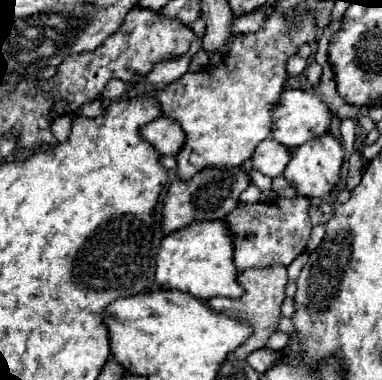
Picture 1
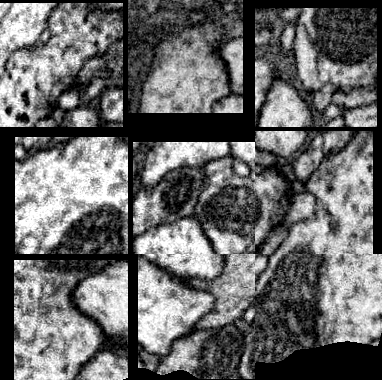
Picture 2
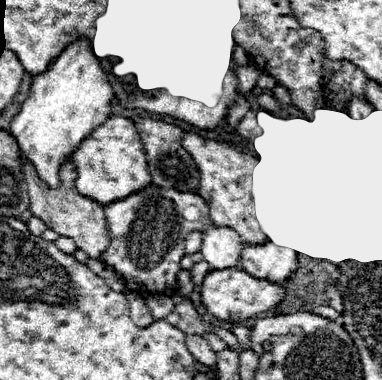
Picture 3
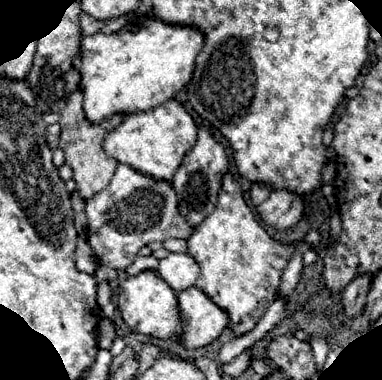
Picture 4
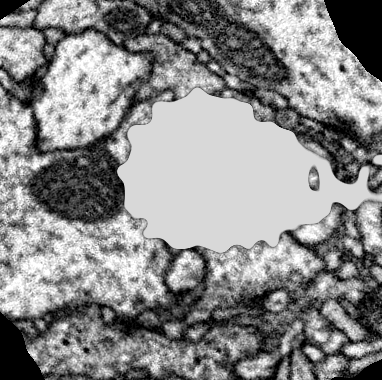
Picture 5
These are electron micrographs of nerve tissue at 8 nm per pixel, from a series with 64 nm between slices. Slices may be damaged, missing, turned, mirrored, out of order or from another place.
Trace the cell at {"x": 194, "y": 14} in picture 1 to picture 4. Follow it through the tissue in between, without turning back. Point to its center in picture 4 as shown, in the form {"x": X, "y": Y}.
{"x": 354, "y": 293}

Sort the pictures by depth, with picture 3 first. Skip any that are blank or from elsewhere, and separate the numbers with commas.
3, 2, 4, 5, 1

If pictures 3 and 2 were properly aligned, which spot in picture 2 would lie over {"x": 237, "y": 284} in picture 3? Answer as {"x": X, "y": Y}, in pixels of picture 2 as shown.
{"x": 270, "y": 119}

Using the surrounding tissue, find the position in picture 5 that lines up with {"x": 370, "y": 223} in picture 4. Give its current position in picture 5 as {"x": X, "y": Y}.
{"x": 169, "y": 364}

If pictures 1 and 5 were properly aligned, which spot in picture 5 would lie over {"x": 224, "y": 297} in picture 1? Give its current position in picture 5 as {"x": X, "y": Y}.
{"x": 160, "y": 96}

